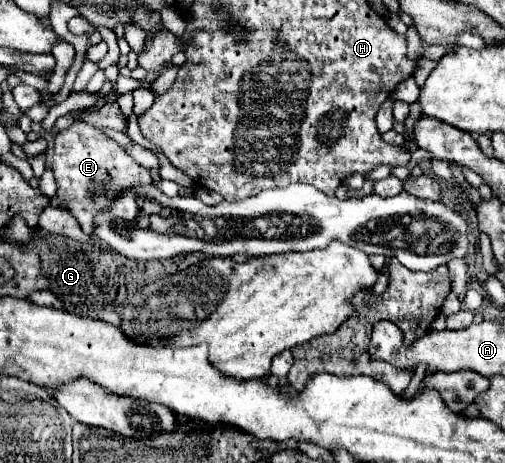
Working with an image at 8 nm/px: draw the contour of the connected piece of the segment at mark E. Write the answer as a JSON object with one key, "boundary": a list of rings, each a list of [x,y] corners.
{"boundary":[[[74,121],[70,129],[64,129],[56,135],[52,171],[56,177],[58,193],[50,199],[50,205],[70,211],[80,223],[82,231],[88,235],[94,235],[96,215],[110,209],[122,191],[138,185],[152,185],[152,177],[146,167],[138,165],[126,153],[126,149],[114,139],[106,137],[100,127],[88,125],[84,121]]]}

